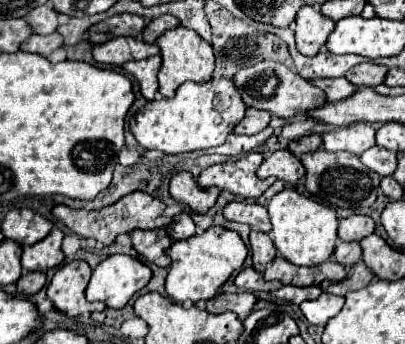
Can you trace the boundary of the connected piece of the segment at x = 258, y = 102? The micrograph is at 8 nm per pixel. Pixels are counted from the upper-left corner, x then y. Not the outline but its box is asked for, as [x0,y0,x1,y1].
[233,61,325,119]

